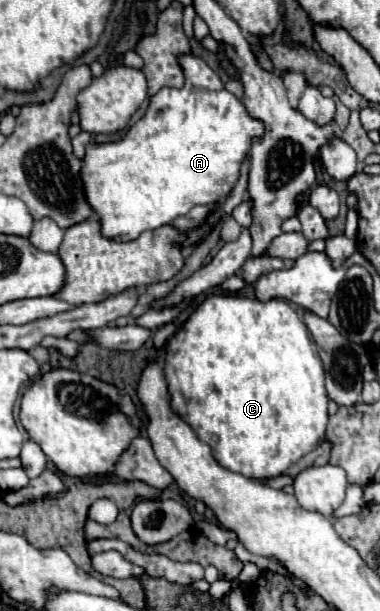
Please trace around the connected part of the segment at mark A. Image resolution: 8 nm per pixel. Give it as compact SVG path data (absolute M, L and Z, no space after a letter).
M184 53L178 57L178 63L186 71L182 89L160 89L150 99L144 117L136 121L120 141L86 145L86 157L80 169L84 197L106 239L132 241L148 229L158 229L186 215L194 205L214 205L222 201L238 181L240 163L250 153L252 137L264 131L262 123L248 115L244 103L224 89L218 75L200 57Z

